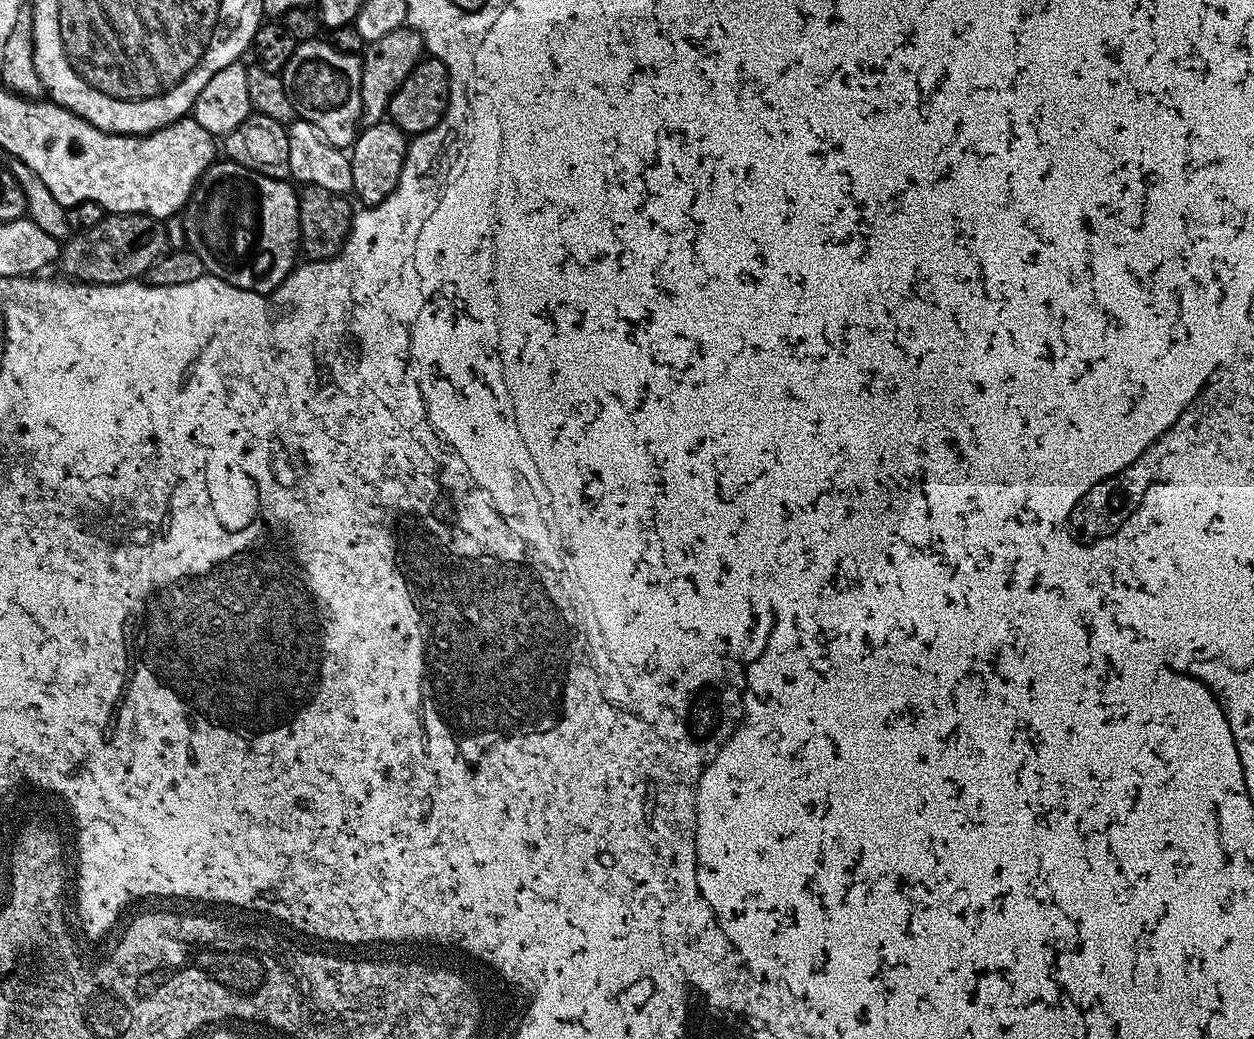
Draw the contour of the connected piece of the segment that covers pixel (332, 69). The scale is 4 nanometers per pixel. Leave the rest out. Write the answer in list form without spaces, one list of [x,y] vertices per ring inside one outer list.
[[[320,38],[301,41],[283,70],[282,79],[287,85],[295,115],[311,124],[323,140],[341,150],[347,149],[356,141],[358,128],[355,128],[355,124],[361,123],[363,112],[362,62],[357,55],[342,53]]]

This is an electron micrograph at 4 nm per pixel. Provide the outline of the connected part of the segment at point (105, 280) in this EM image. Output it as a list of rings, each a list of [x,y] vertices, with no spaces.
[[[117,212],[103,218],[93,228],[75,233],[61,247],[58,268],[65,277],[82,284],[127,284],[143,277],[152,263],[169,251],[168,236],[157,217]]]

